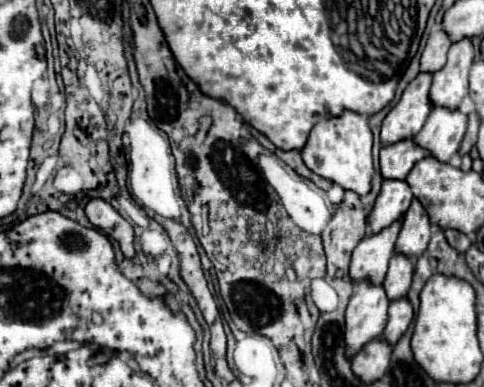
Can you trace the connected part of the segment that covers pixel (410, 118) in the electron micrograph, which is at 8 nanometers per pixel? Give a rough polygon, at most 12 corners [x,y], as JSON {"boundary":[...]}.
{"boundary":[[420,73],[382,121],[382,145],[414,137],[432,111]]}

